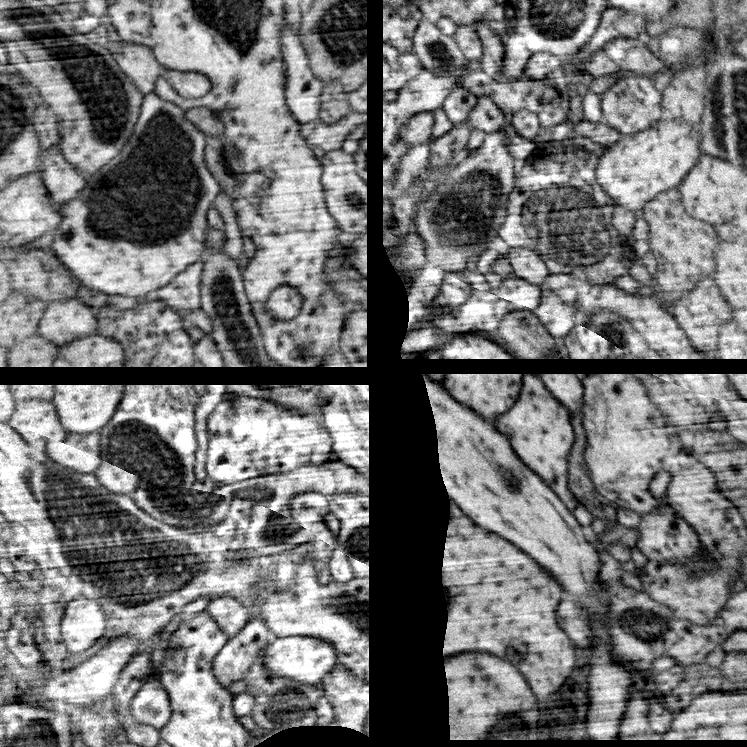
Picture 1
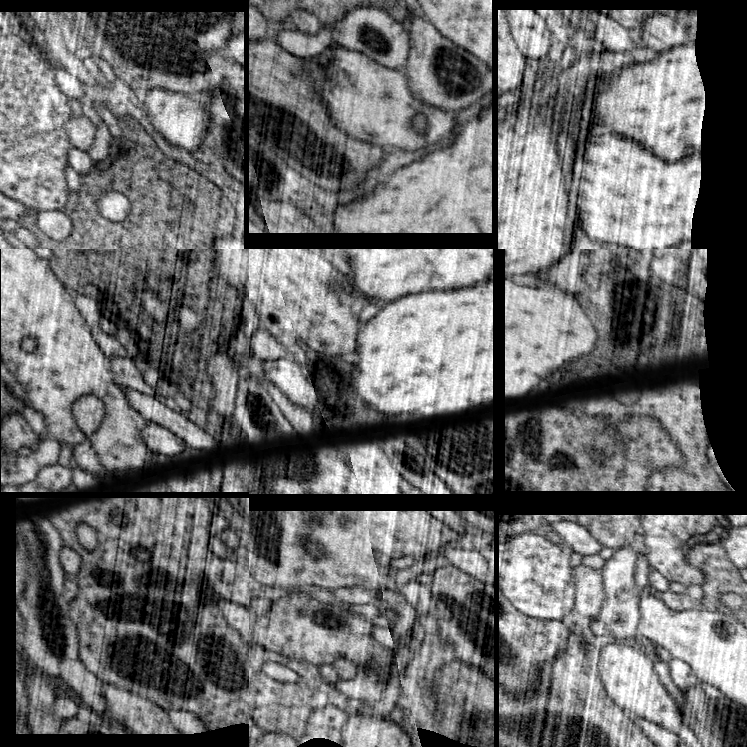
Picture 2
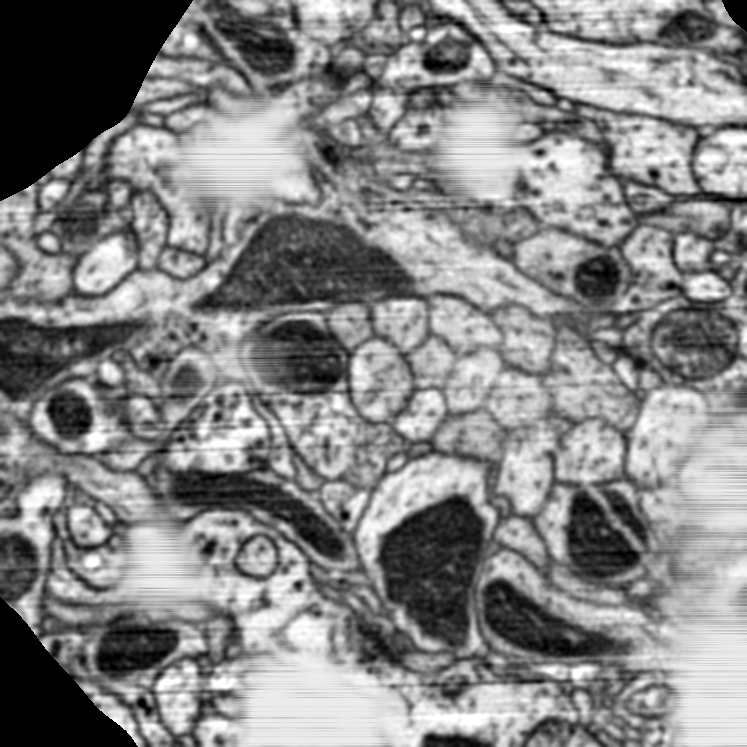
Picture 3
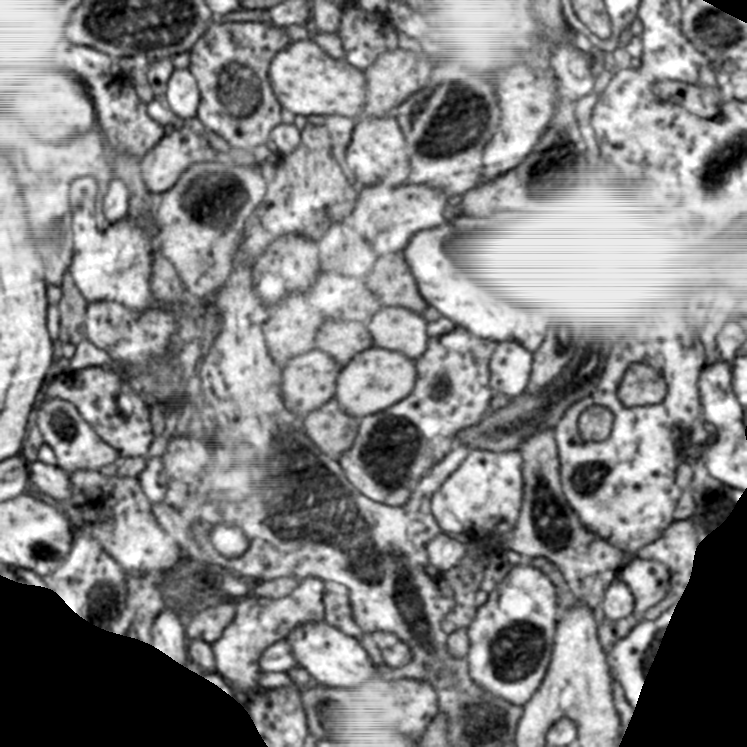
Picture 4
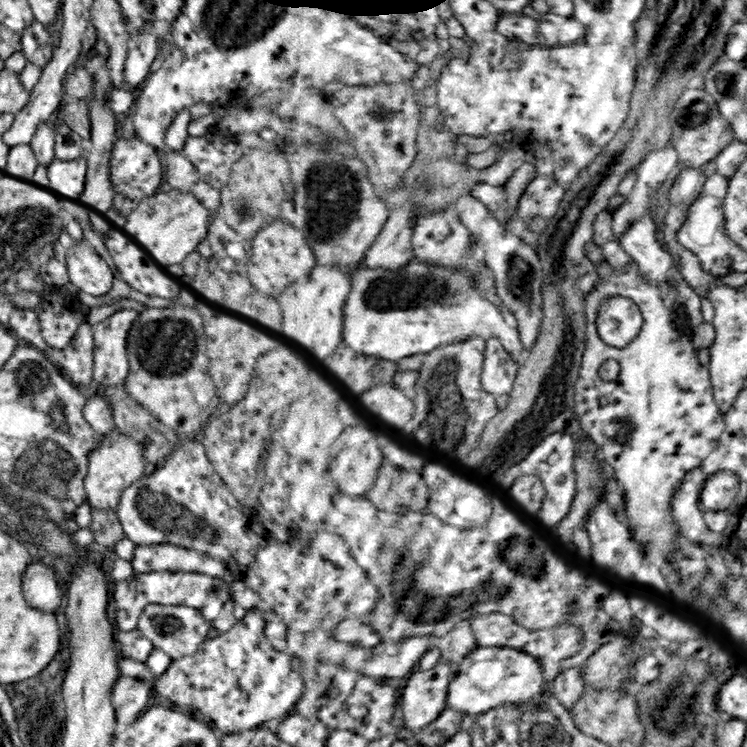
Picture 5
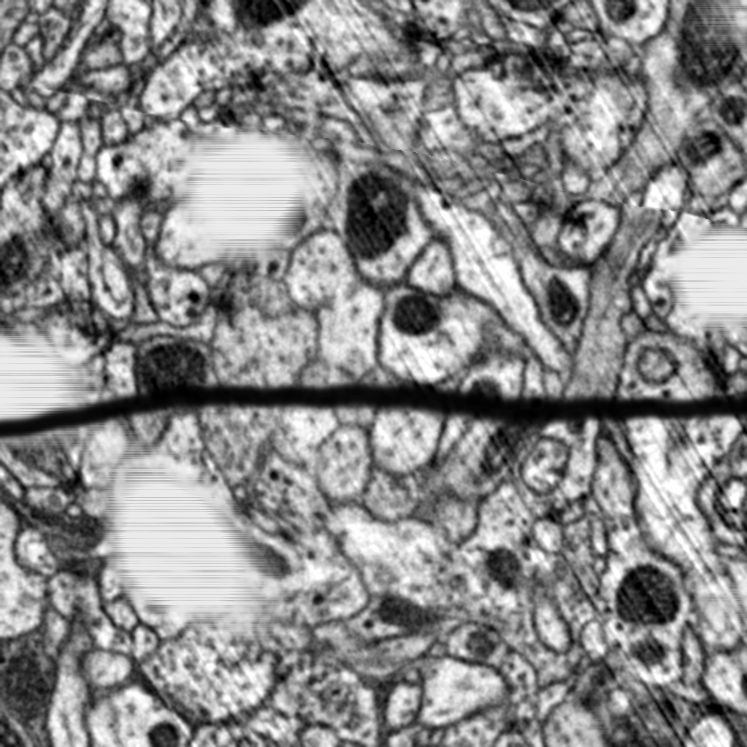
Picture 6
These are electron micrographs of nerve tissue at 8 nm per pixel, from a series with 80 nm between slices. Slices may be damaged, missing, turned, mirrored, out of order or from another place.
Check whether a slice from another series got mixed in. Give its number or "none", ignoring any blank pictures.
2

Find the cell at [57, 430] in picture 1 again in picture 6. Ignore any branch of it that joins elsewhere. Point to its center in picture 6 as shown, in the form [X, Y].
[346, 467]

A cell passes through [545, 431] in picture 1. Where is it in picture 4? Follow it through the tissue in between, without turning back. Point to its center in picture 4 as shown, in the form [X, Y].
[45, 172]

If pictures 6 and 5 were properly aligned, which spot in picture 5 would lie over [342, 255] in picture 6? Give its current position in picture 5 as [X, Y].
[302, 247]

